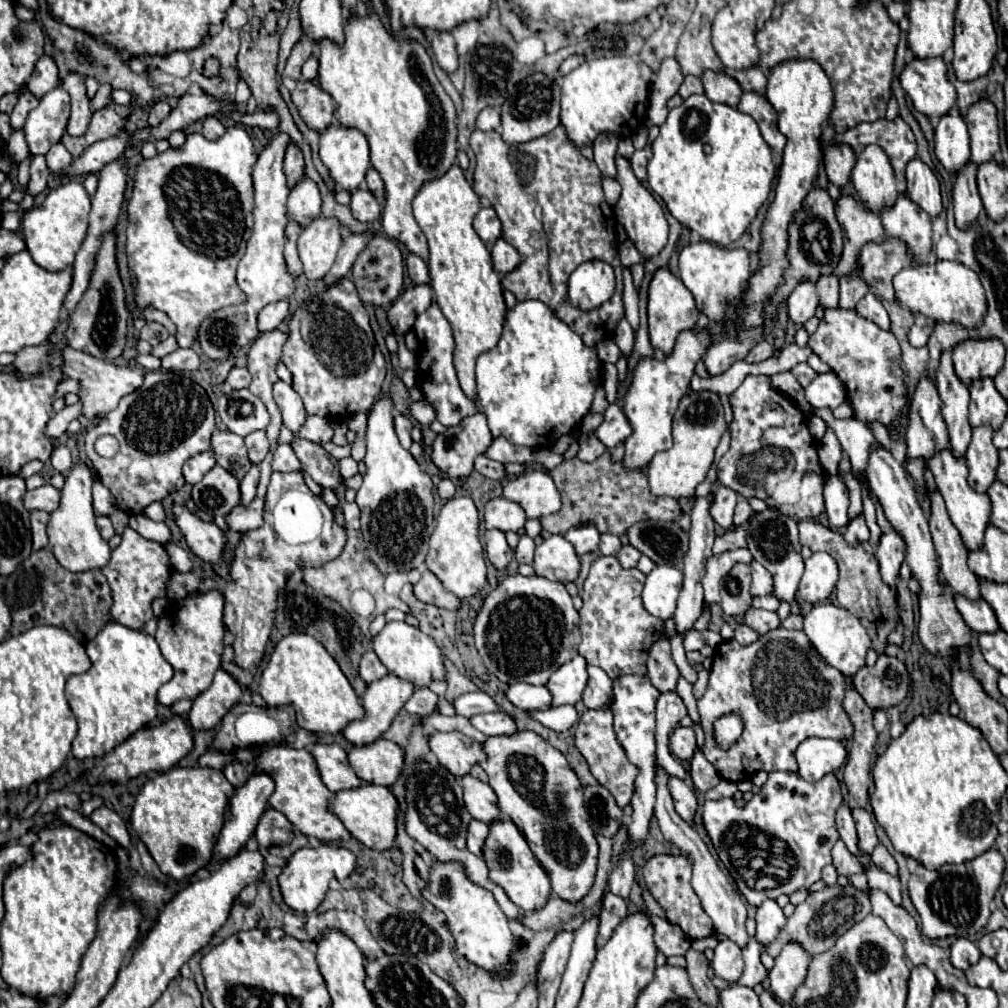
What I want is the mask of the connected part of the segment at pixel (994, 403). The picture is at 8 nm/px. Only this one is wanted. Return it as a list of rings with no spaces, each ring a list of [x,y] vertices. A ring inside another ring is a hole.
[[[977,378],[971,382],[971,404],[969,422],[971,426],[991,424],[997,430],[1007,414],[1007,400],[995,390],[993,378]]]

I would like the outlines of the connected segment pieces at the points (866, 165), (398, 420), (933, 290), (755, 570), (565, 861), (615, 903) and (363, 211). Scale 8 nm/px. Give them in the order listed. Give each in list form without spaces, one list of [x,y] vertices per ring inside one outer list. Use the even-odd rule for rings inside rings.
[[[865,146],[857,154],[851,182],[855,184],[861,202],[873,212],[891,206],[897,198],[893,166],[887,154],[883,154],[883,148],[879,146]]]
[[[395,412],[393,416],[395,416],[395,432],[397,432],[397,436],[399,436],[399,442],[401,442],[401,446],[407,450],[407,448],[411,446],[411,436],[409,436],[409,432],[411,432],[411,428],[413,428],[413,422],[411,422],[409,416],[399,414],[399,412]]]
[[[937,260],[935,264],[913,262],[909,268],[901,270],[893,278],[893,286],[899,304],[907,306],[915,314],[923,314],[933,320],[943,320],[943,322],[955,320],[967,328],[973,328],[981,324],[987,312],[985,292],[979,282],[979,276],[957,260]]]
[[[759,562],[751,564],[751,574],[753,574],[753,584],[751,584],[751,596],[773,596],[775,584],[771,578],[771,572],[761,566]]]
[[[517,732],[513,736],[491,736],[483,744],[483,750],[487,758],[485,762],[481,762],[481,768],[487,772],[491,780],[489,784],[499,798],[501,814],[507,814],[515,822],[519,832],[525,836],[535,858],[547,870],[553,892],[561,900],[577,904],[579,900],[585,898],[585,894],[591,890],[593,880],[595,880],[597,840],[587,822],[581,782],[575,776],[573,768],[569,766],[567,758],[557,748],[553,748],[549,742],[545,742],[541,736],[537,736],[535,732]]]
[[[607,890],[603,894],[603,902],[601,902],[599,936],[603,940],[609,940],[611,932],[619,926],[619,922],[623,922],[625,916],[627,916],[627,900],[619,898],[617,894],[611,894],[611,890]]]
[[[359,188],[351,194],[351,212],[363,224],[373,224],[381,218],[381,206],[367,188]]]

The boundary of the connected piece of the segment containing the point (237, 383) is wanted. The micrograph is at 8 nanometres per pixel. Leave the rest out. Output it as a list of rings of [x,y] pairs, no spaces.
[[[231,368],[227,382],[231,384],[233,390],[241,390],[241,388],[247,388],[251,384],[251,374],[247,368]]]

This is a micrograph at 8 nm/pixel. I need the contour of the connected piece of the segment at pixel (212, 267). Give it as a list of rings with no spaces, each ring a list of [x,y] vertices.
[[[229,126],[227,132],[215,142],[205,140],[201,134],[189,134],[181,148],[169,148],[163,154],[157,154],[155,158],[143,160],[139,164],[139,168],[137,168],[133,196],[131,196],[129,204],[127,204],[127,212],[129,212],[127,258],[129,258],[129,270],[137,278],[137,288],[135,288],[137,296],[135,296],[135,300],[137,300],[139,308],[153,306],[153,308],[165,312],[171,318],[171,322],[177,326],[175,338],[177,338],[177,344],[181,348],[189,348],[195,342],[197,328],[203,322],[203,318],[207,318],[211,312],[215,312],[219,308],[239,304],[239,302],[245,300],[245,296],[241,294],[239,286],[235,284],[235,270],[237,270],[237,264],[239,264],[241,256],[245,254],[245,246],[247,246],[247,240],[249,240],[251,230],[253,230],[253,214],[251,214],[251,210],[253,210],[253,178],[251,178],[251,170],[253,170],[255,162],[257,162],[257,154],[253,150],[253,142],[251,142],[249,134],[245,132],[245,128],[243,126]]]

